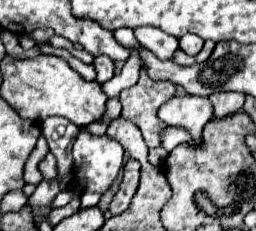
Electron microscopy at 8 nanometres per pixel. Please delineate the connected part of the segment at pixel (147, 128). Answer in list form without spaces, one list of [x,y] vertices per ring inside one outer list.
[[[146,70],[140,72],[140,80],[120,92],[120,102],[122,102],[122,116],[134,122],[148,148],[160,146],[160,132],[166,128],[162,120],[158,120],[156,112],[158,108],[174,96],[174,84],[172,82],[154,82],[146,74]]]

